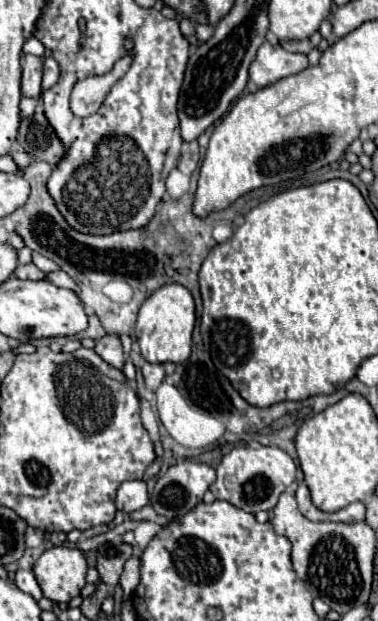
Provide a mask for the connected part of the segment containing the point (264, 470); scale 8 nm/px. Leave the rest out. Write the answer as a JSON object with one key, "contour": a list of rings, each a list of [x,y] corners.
{"contour":[[[235,447],[231,449],[219,463],[217,467],[217,481],[211,485],[211,493],[215,499],[227,501],[247,513],[257,513],[257,511],[269,511],[277,505],[279,495],[291,487],[295,481],[295,463],[293,459],[279,447]]]}

